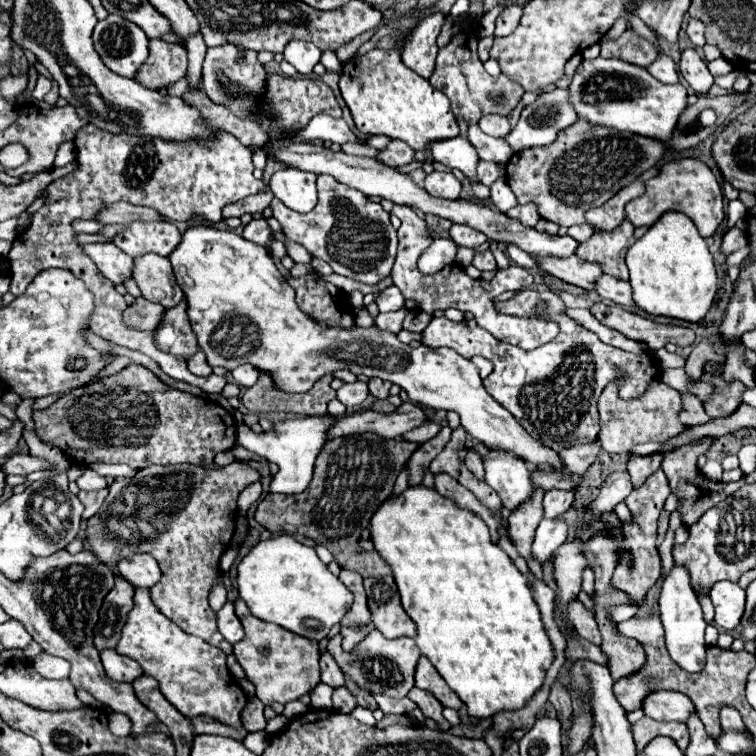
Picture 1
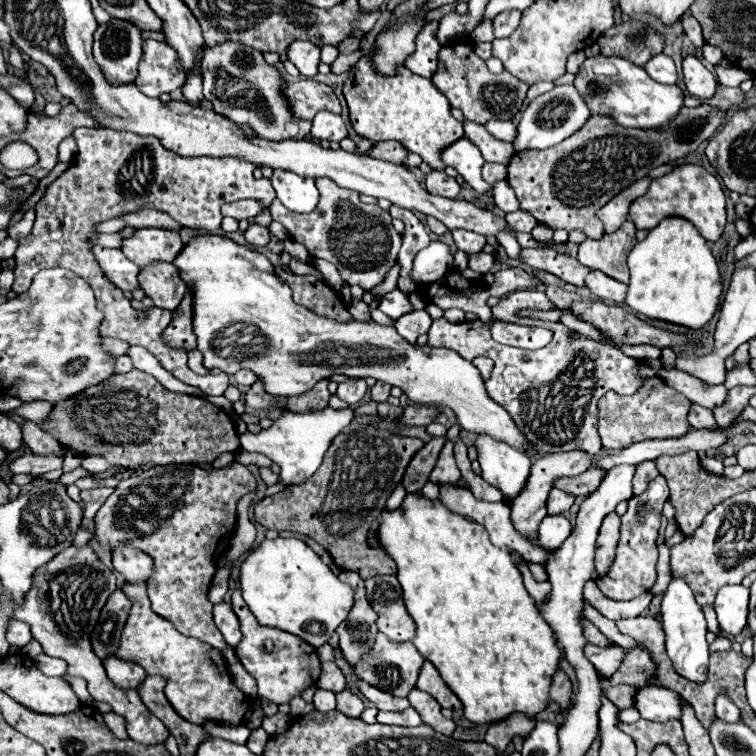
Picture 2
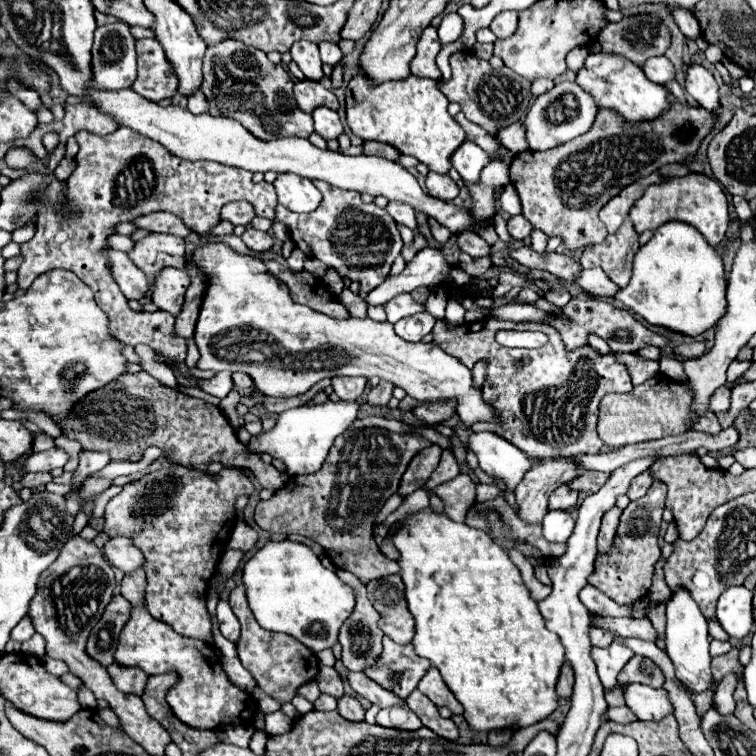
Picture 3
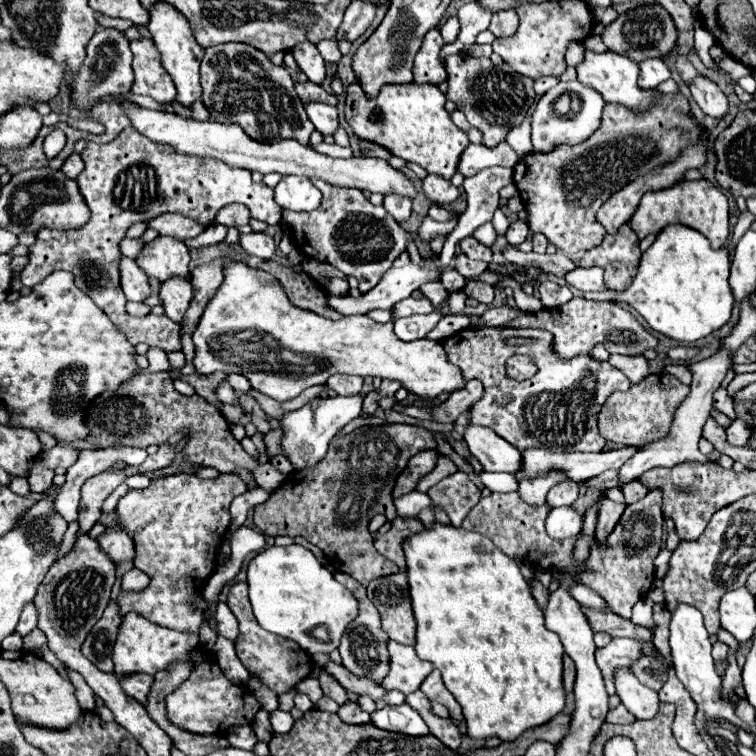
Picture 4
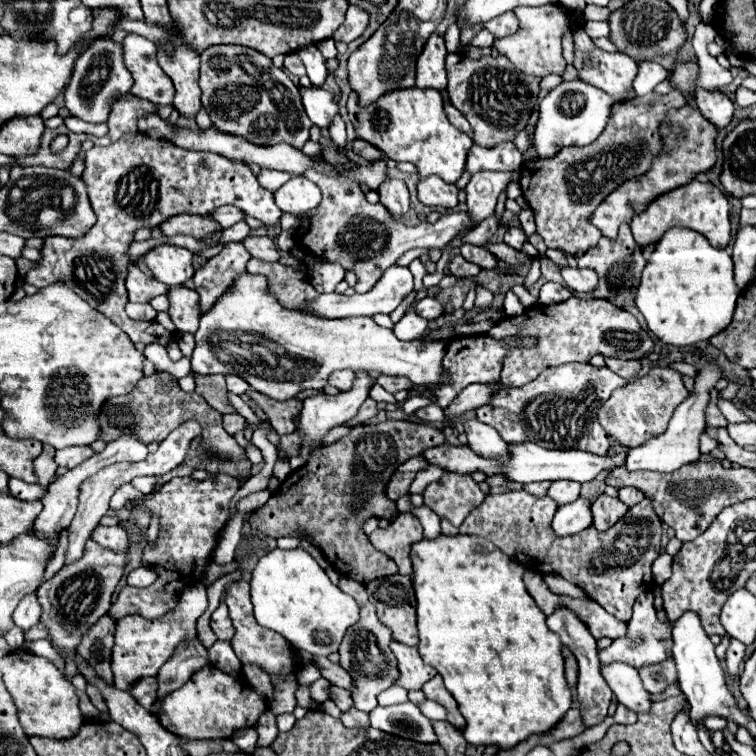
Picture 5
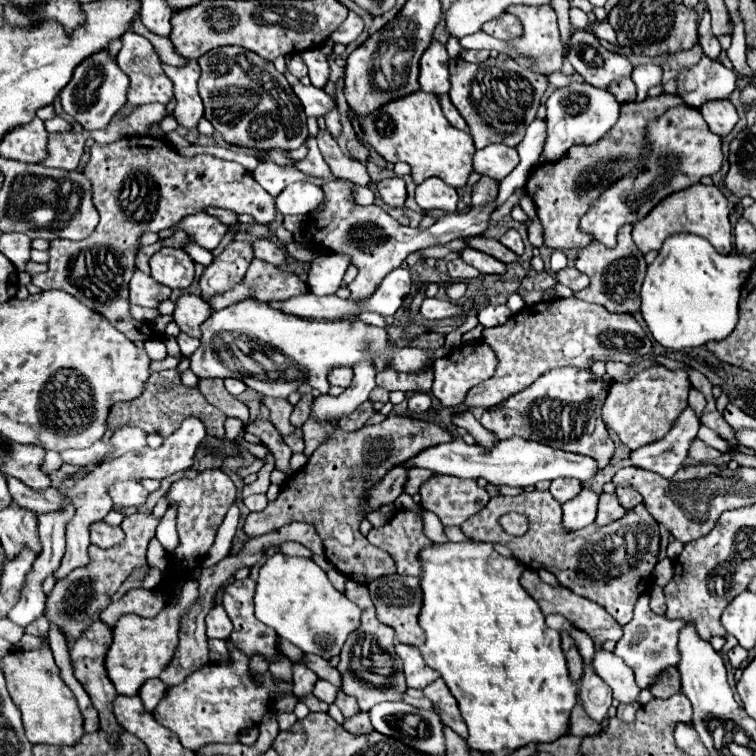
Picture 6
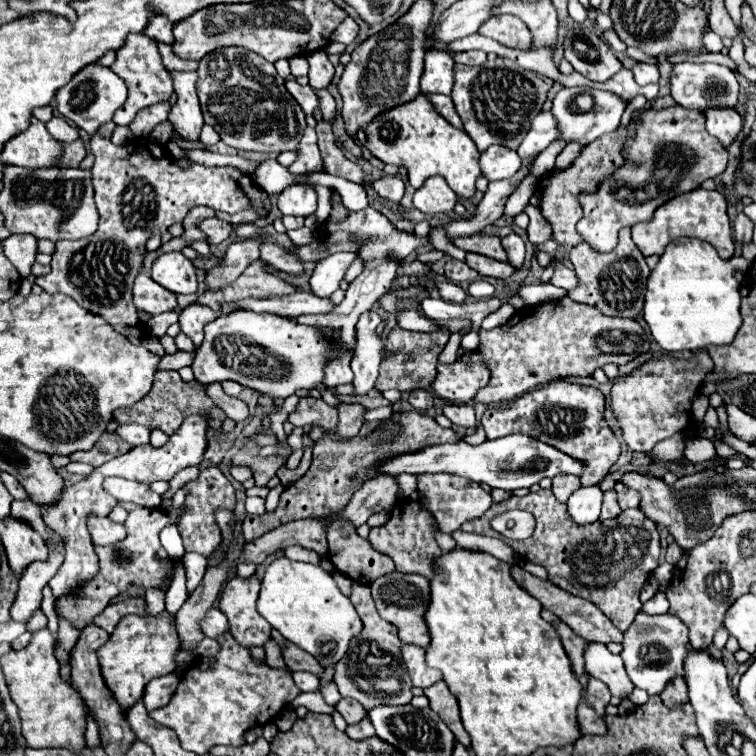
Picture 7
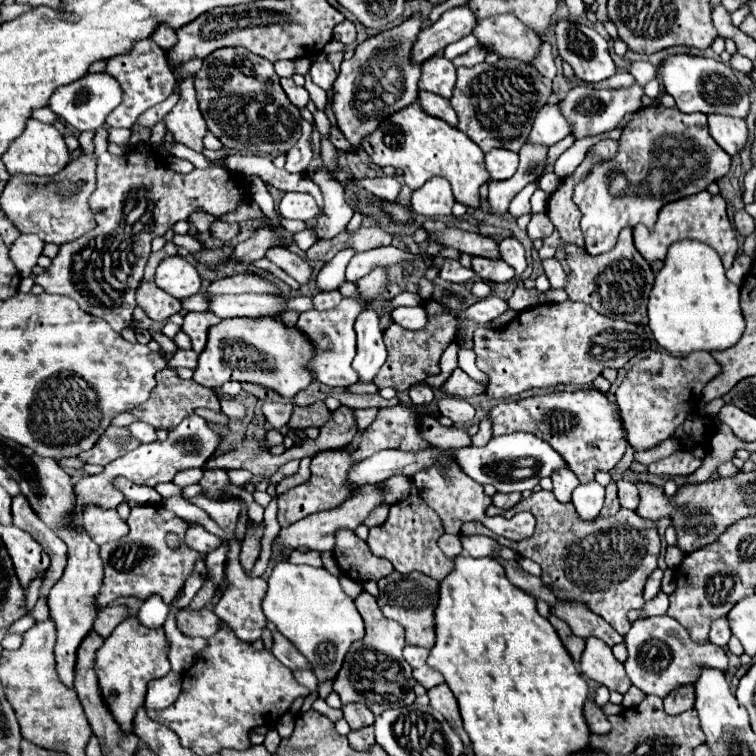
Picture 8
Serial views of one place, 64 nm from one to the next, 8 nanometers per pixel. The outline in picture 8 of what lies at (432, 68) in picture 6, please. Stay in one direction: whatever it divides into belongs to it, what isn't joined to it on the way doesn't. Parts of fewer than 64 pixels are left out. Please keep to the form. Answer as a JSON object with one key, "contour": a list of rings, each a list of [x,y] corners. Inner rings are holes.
{"contour":[[[432,56],[422,64],[422,76],[418,84],[420,90],[452,98],[452,90],[456,86],[456,68],[444,56]]]}

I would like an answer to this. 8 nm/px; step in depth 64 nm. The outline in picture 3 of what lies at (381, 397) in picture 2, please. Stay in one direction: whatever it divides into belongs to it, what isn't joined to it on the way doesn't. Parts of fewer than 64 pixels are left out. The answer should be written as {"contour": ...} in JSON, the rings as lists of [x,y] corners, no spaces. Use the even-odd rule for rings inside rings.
{"contour":[[[380,382],[378,386],[374,386],[368,394],[368,404],[372,406],[386,406],[388,400],[392,398],[392,390],[394,390],[394,384],[388,384],[388,382]]]}

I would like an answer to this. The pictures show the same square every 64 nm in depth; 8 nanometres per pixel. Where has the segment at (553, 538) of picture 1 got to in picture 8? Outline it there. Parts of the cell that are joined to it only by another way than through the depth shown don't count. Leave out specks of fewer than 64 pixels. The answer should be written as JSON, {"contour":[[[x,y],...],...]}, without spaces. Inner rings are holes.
{"contour":[[[596,480],[580,484],[572,494],[572,504],[582,520],[594,520],[604,504],[604,488]]]}

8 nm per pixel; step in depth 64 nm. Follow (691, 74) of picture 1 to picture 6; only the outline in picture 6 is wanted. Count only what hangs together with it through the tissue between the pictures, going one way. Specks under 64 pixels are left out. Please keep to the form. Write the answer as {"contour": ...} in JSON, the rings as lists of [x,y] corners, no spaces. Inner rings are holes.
{"contour":[[[716,100],[710,104],[702,104],[700,112],[704,120],[708,122],[708,128],[718,136],[728,136],[738,122],[738,112],[728,100]]]}

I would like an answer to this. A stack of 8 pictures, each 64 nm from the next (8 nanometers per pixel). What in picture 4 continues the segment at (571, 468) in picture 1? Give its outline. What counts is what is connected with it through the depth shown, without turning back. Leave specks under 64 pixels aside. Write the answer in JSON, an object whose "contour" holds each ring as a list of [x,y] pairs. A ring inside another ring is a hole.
{"contour":[[[546,476],[546,478],[536,478],[536,480],[520,480],[520,496],[530,502],[530,504],[544,504],[548,490],[558,484],[556,476]]]}

